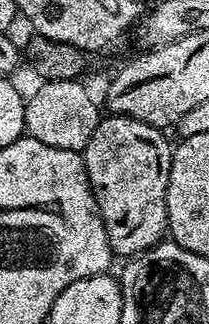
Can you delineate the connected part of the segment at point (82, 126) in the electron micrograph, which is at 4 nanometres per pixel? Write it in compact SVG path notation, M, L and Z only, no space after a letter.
M77 79L42 82L37 92L25 100L25 129L28 138L43 141L55 149L67 149L81 153L101 122L102 112L97 112L97 103L89 96L83 82Z

